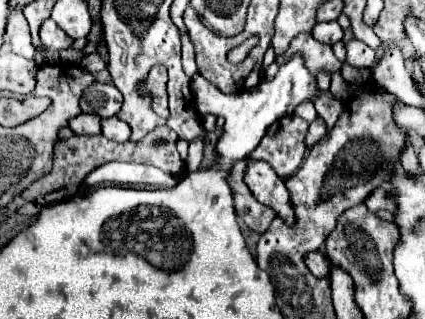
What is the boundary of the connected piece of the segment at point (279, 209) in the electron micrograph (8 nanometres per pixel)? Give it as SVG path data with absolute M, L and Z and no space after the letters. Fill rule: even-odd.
M251 162L245 172L245 182L253 196L261 204L275 210L275 214L281 214L281 218L285 218L289 226L297 222L293 206L289 206L289 194L285 190L285 184L267 162Z

